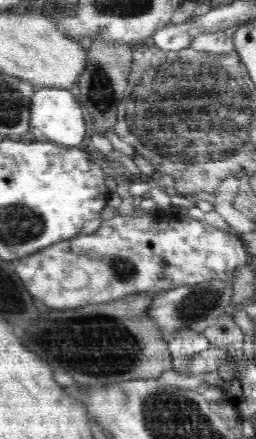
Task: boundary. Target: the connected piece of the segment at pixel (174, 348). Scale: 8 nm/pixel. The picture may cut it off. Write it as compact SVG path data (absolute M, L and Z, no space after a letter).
M184 329L174 333L167 339L168 350L171 353L171 369L176 373L188 375L188 365L192 357L200 351L208 349L216 339L211 339L208 333L196 333L194 330Z

